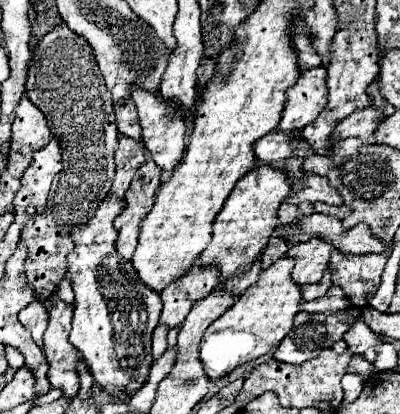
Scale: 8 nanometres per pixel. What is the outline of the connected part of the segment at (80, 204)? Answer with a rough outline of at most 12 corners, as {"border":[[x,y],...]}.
{"border":[[37,44],[27,96],[63,154],[21,232],[37,300],[111,190],[119,130],[91,46]]}

